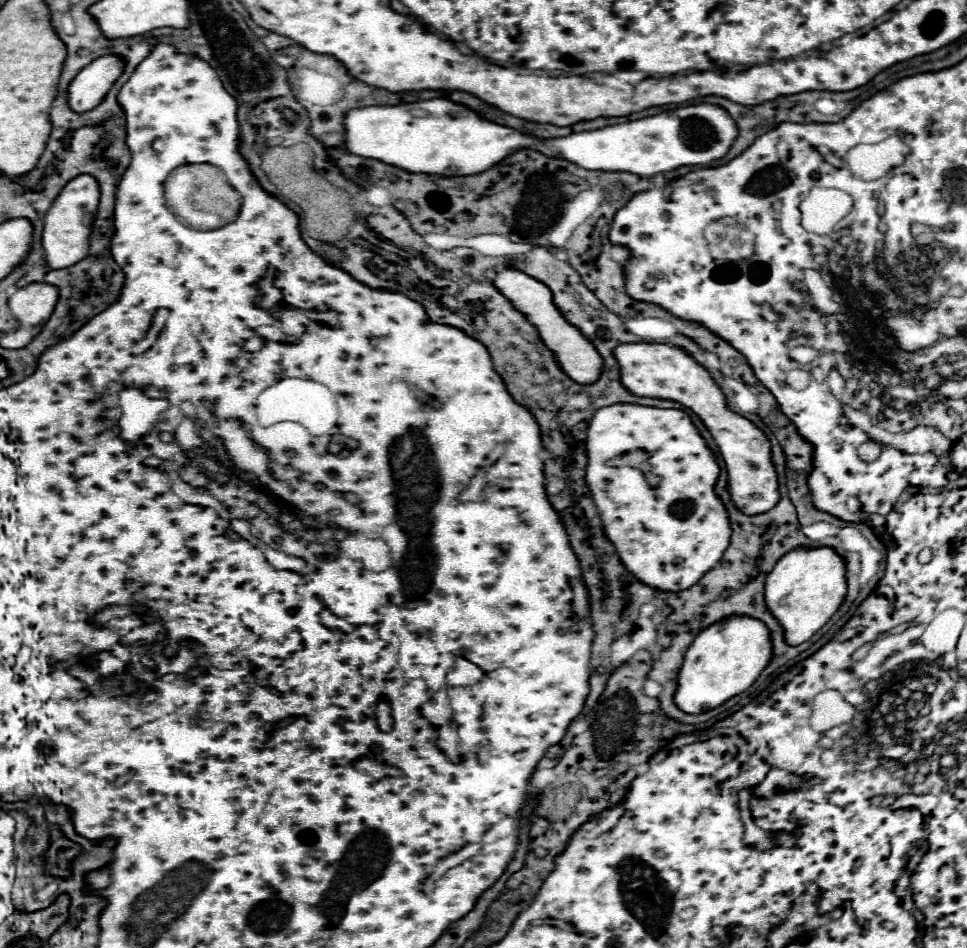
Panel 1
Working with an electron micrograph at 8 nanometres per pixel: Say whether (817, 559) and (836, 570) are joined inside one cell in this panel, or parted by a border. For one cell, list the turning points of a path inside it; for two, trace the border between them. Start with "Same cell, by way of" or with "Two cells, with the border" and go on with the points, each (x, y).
Same cell, by way of (837, 566)

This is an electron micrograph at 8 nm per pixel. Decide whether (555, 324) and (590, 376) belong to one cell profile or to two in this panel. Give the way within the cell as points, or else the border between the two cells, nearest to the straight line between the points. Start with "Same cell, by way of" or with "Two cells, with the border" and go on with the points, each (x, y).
Same cell, by way of (590, 375)

